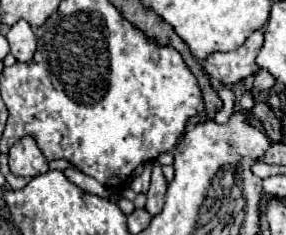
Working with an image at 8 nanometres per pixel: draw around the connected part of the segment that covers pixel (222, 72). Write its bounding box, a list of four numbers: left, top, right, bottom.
[205,32,263,86]

